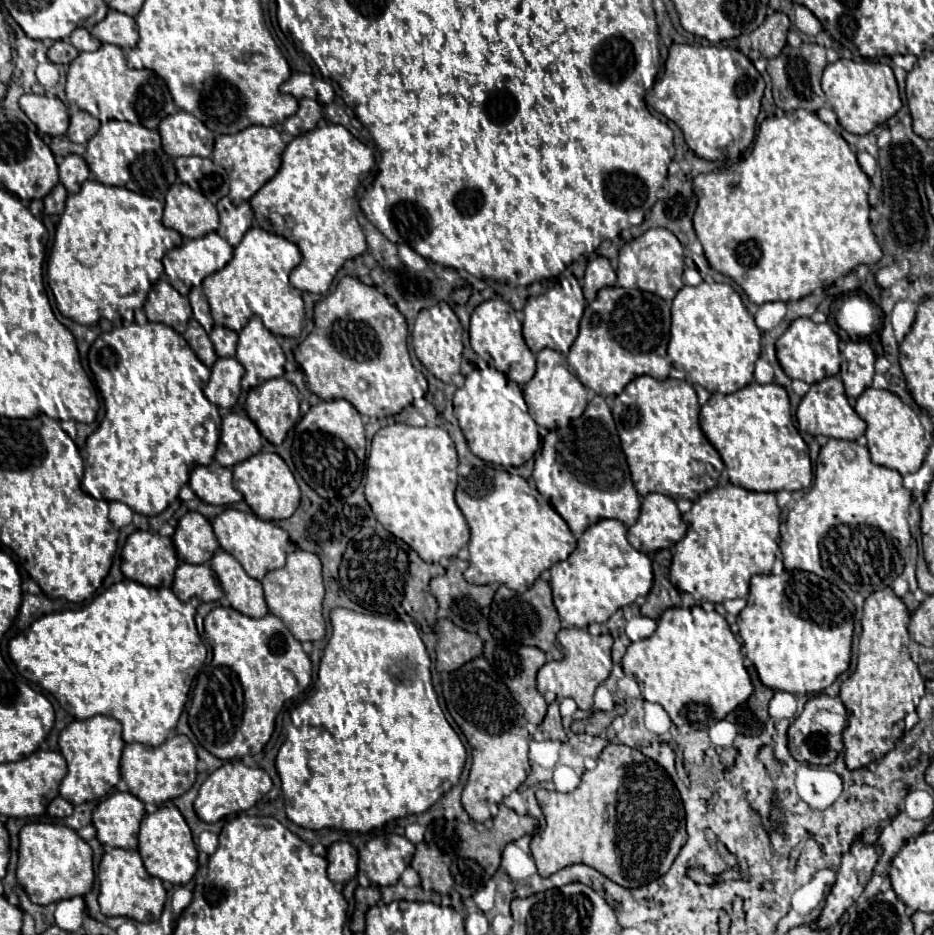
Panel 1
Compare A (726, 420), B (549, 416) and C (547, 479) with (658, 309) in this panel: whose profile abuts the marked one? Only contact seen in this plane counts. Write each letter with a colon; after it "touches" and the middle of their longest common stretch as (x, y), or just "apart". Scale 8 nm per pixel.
A: apart
B: touches (576, 376)
C: touches (599, 394)

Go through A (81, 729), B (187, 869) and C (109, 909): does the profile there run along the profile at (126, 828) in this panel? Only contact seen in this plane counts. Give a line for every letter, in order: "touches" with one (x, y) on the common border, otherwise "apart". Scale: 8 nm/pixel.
A: touches (108, 794)
B: touches (139, 831)
C: touches (121, 847)

